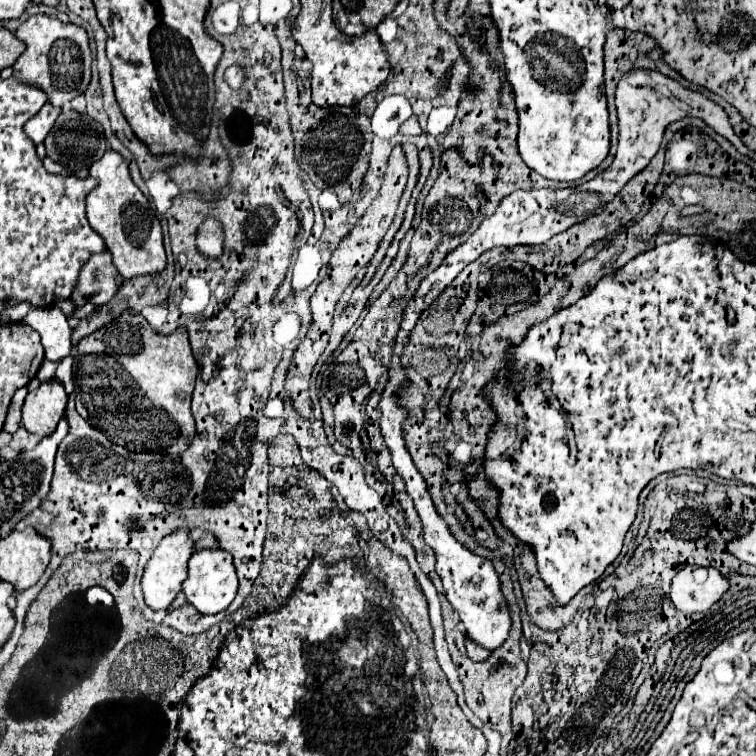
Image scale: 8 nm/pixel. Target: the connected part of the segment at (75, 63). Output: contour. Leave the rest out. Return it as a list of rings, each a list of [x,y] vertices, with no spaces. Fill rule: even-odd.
[[[32,15],[28,17],[16,37],[26,43],[26,51],[14,63],[14,77],[22,79],[22,83],[40,85],[50,103],[62,107],[64,103],[72,101],[74,97],[82,95],[92,79],[92,53],[90,53],[90,39],[88,33],[72,23],[62,23],[50,15]]]

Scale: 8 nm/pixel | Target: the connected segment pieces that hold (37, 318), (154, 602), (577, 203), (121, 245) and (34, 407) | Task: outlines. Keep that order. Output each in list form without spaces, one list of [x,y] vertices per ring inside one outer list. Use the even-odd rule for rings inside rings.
[[[48,307],[48,311],[30,311],[20,323],[40,335],[48,361],[62,361],[72,353],[72,329],[58,307]]]
[[[180,527],[180,529],[176,529],[174,533],[170,533],[168,537],[164,537],[160,541],[160,545],[156,547],[156,551],[150,557],[150,561],[144,569],[144,575],[142,575],[144,601],[150,609],[154,609],[154,611],[168,609],[168,605],[180,593],[182,583],[186,579],[186,563],[194,553],[194,545],[196,545],[196,539],[192,539],[192,531],[188,527]]]
[[[630,71],[620,79],[618,89],[616,89],[616,109],[618,109],[618,151],[614,157],[614,163],[596,175],[592,181],[568,187],[568,189],[538,189],[538,191],[514,191],[512,195],[504,197],[496,209],[496,213],[488,219],[484,219],[478,227],[478,231],[460,247],[456,247],[444,263],[430,273],[422,285],[416,291],[416,297],[410,301],[410,305],[404,311],[404,321],[402,323],[416,323],[416,315],[422,315],[442,295],[444,287],[450,285],[456,275],[472,261],[476,261],[484,251],[492,247],[514,247],[514,245],[542,245],[554,235],[566,231],[568,227],[594,217],[596,213],[602,213],[604,207],[620,193],[620,189],[634,177],[638,175],[650,159],[658,153],[664,131],[670,123],[684,119],[684,117],[698,117],[706,125],[710,125],[718,135],[726,137],[742,155],[748,155],[746,145],[740,141],[740,137],[732,131],[730,121],[726,111],[712,103],[710,99],[702,97],[696,91],[690,91],[682,87],[678,81],[672,81],[656,71]]]
[[[110,149],[102,155],[102,159],[92,163],[90,175],[96,177],[100,185],[86,197],[86,217],[90,227],[104,239],[122,279],[130,281],[140,275],[162,273],[166,267],[166,253],[162,245],[160,221],[154,215],[148,199],[132,183],[126,161]]]
[[[58,381],[42,383],[36,391],[28,393],[22,407],[22,427],[38,437],[48,437],[56,431],[58,421],[64,417],[66,391]]]

